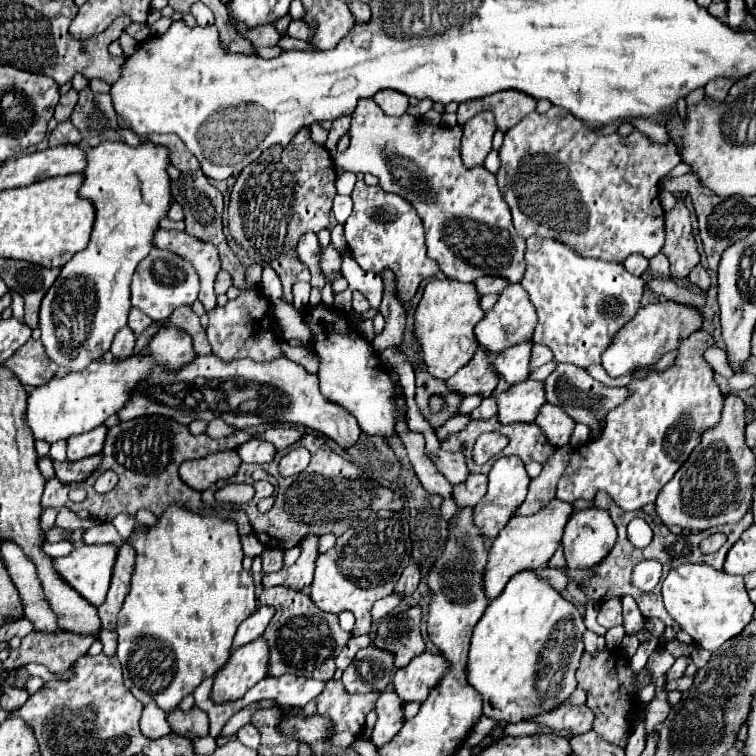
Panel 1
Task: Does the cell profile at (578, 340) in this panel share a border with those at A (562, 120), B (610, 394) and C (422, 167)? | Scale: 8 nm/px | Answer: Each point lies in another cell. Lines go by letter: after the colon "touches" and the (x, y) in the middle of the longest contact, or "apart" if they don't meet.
A: touches (573, 249)
B: touches (572, 364)
C: touches (524, 260)

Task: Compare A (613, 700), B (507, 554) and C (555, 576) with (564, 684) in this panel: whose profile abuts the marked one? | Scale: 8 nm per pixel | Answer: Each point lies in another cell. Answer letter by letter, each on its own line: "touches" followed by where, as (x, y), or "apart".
A: touches (577, 669)
B: touches (509, 579)
C: touches (549, 581)

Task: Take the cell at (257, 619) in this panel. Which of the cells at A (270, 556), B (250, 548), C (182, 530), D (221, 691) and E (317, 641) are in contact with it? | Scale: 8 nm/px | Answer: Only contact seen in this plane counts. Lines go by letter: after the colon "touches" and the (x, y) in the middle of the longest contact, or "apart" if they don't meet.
A: apart
B: apart
C: touches (240, 624)
D: touches (247, 643)
E: touches (271, 617)

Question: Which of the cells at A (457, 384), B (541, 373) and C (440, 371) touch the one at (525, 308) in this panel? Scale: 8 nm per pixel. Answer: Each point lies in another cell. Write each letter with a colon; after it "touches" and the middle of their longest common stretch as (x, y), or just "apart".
A: touches (486, 350)
B: apart
C: touches (474, 332)

